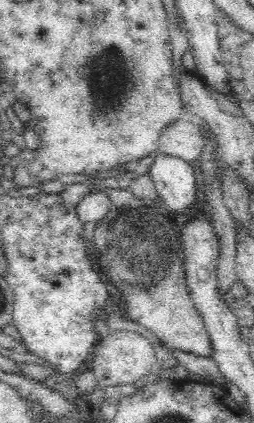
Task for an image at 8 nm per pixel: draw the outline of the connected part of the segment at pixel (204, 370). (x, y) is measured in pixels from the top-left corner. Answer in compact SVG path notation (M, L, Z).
M159 341L159 345L167 351L170 351L173 358L176 360L176 365L182 365L190 374L202 375L207 382L215 385L224 386L227 379L219 370L217 362L210 357L201 357L193 353L187 353L172 347L166 347L165 343Z

